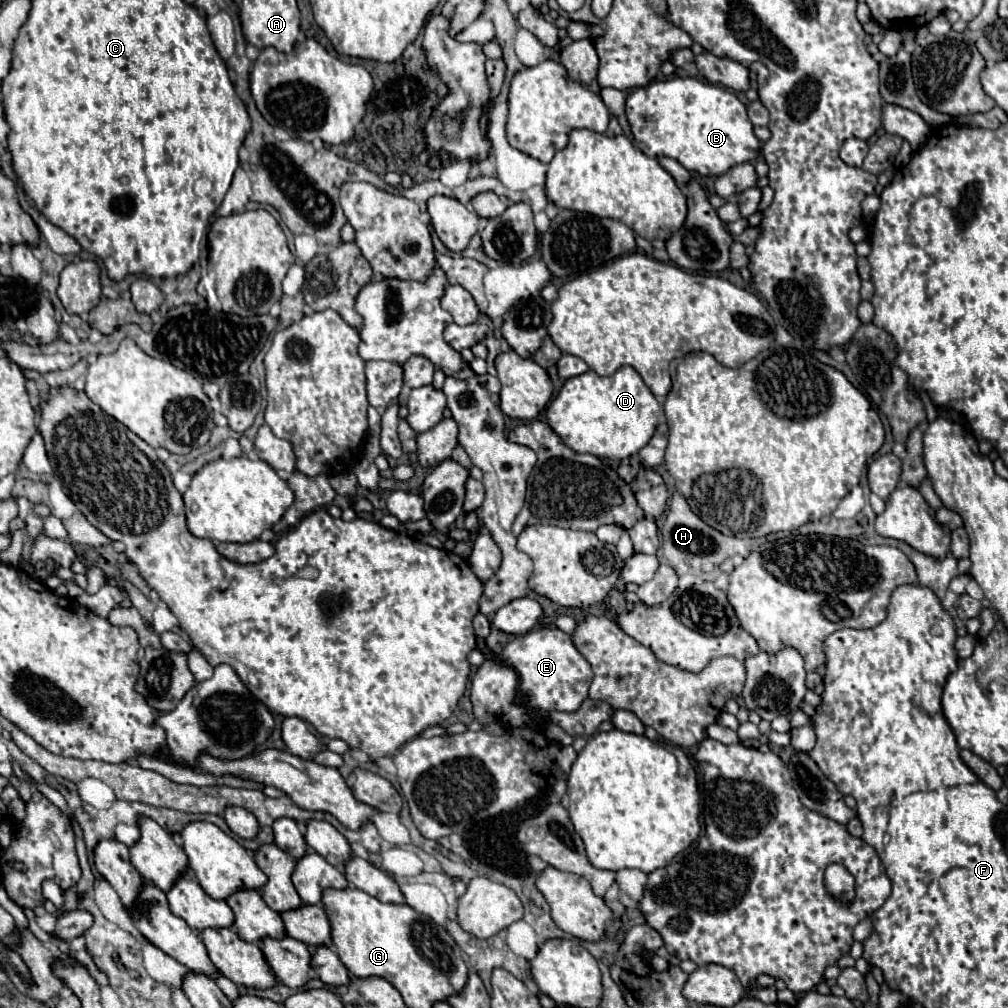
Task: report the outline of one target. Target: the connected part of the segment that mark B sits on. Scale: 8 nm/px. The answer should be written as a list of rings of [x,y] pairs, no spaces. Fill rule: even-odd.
[[[693,77],[663,79],[663,81],[653,81],[645,87],[637,87],[627,97],[627,119],[633,131],[635,143],[647,157],[653,157],[653,159],[673,157],[685,169],[697,171],[703,177],[715,177],[739,163],[755,161],[761,151],[761,143],[753,135],[753,125],[747,117],[745,105],[729,89],[711,85],[705,81],[697,81]]]

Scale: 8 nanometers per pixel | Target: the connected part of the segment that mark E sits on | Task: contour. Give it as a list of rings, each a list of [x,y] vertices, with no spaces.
[[[539,627],[527,635],[511,639],[503,647],[501,659],[505,665],[517,671],[519,693],[523,695],[529,709],[573,713],[587,699],[587,691],[593,679],[591,665],[573,645],[573,637],[557,627]]]

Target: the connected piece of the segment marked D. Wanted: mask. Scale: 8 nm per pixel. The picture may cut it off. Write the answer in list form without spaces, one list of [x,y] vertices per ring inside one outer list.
[[[621,367],[611,377],[599,377],[595,371],[587,371],[583,375],[567,379],[557,397],[549,403],[545,415],[549,427],[561,437],[565,445],[569,445],[569,449],[577,453],[591,453],[603,459],[625,459],[649,443],[659,421],[659,409],[661,407],[657,399],[643,383],[639,373],[633,367]]]

